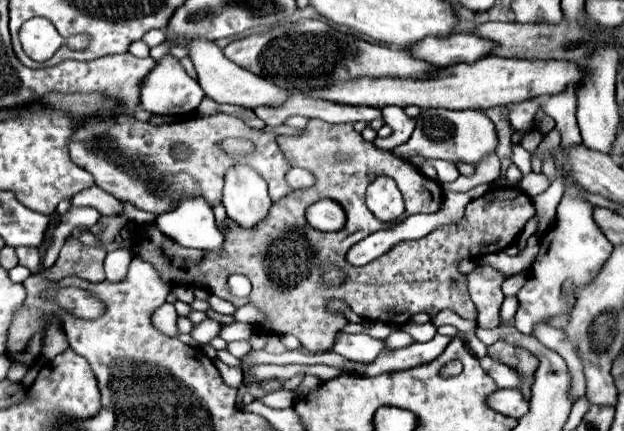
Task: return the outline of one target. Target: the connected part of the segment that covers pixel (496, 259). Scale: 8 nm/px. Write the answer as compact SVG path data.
M532 235L532 237L528 239L524 251L520 251L516 257L510 257L510 255L506 255L504 251L500 251L500 253L492 253L492 255L484 255L484 257L480 259L480 263L494 267L494 269L500 271L504 277L512 277L512 275L518 275L518 273L524 273L524 271L530 269L532 261L536 259L538 245L540 245L540 239L538 239L536 235Z

